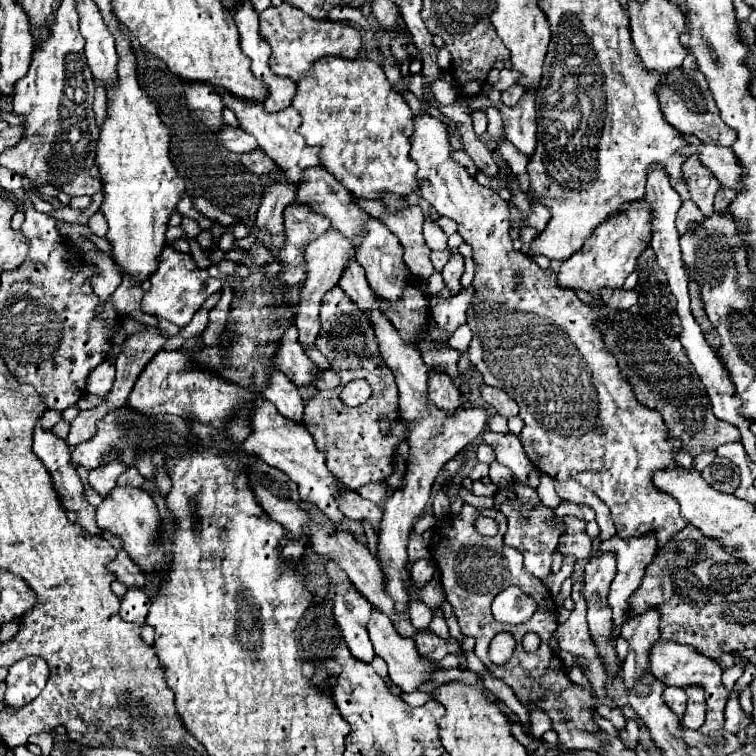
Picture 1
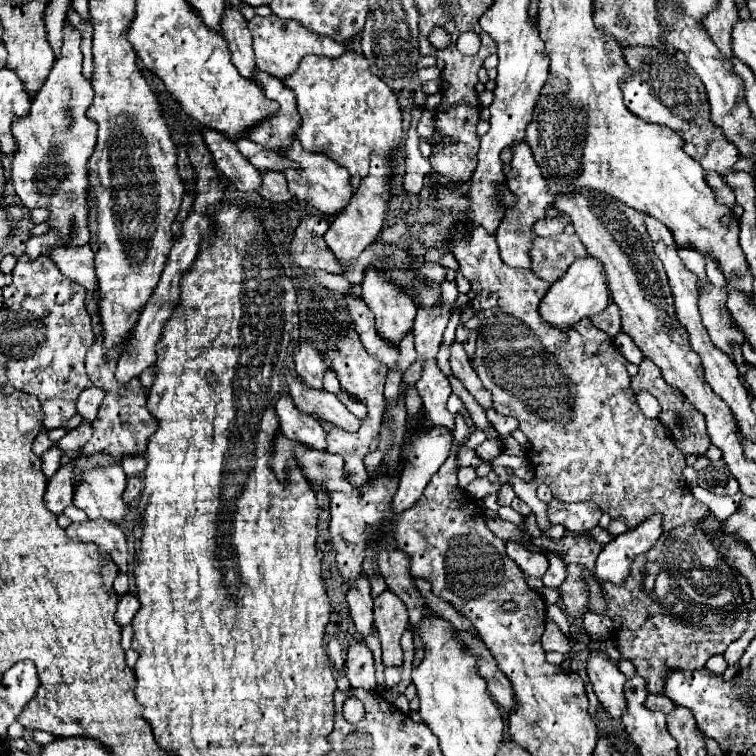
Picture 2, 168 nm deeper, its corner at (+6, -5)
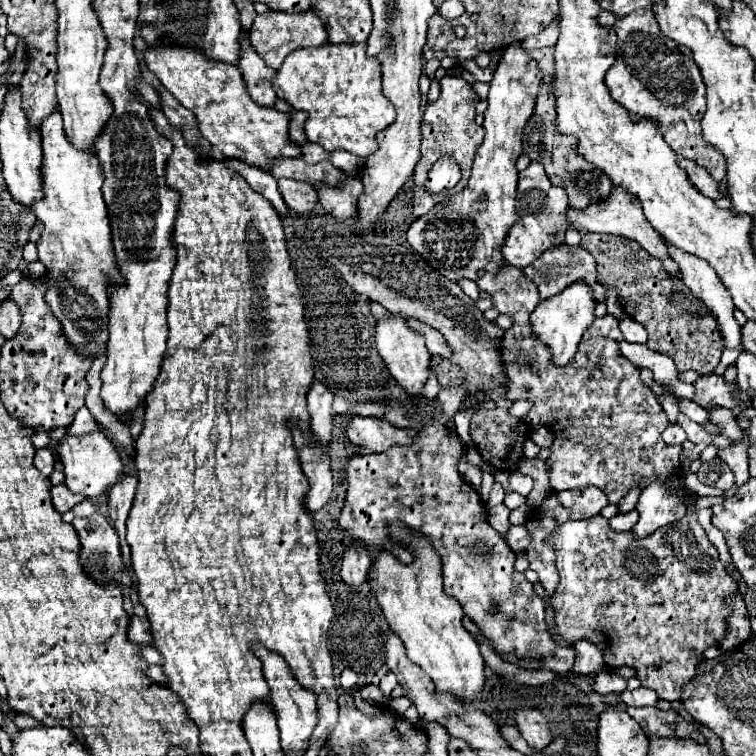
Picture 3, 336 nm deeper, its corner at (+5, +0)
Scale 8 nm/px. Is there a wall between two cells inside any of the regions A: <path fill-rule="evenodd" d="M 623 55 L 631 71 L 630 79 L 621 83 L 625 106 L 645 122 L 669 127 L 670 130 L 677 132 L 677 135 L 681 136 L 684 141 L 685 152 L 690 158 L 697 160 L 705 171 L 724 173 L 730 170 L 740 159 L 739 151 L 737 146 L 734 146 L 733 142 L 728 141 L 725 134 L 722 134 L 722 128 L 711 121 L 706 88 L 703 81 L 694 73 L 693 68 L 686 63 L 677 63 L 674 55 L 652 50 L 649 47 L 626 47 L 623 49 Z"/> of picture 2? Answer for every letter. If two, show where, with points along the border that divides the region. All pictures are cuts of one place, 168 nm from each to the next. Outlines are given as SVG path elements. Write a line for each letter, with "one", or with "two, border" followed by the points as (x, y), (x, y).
A: one

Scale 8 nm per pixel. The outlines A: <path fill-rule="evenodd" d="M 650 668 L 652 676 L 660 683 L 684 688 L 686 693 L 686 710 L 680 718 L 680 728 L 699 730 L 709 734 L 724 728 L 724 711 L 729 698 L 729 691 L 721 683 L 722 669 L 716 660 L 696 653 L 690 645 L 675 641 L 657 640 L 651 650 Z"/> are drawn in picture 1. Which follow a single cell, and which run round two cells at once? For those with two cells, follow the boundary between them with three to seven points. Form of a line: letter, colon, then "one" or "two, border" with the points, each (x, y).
A: two, border (684, 688), (695, 686), (703, 691), (705, 717), (704, 723), (697, 729)

